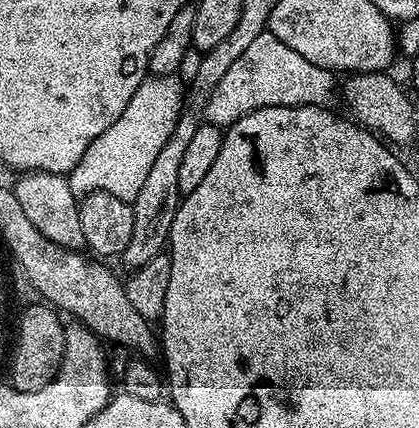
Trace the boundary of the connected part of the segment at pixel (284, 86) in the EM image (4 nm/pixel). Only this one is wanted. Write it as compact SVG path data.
M265 29L261 35L254 37L246 53L230 65L222 81L218 81L216 90L202 108L202 115L214 126L226 129L234 121L246 117L246 113L254 113L254 109L263 107L311 107L333 106L332 102L338 99L338 79L331 71L322 69L318 65L310 65L306 57L294 53L290 45L282 45L278 37Z

